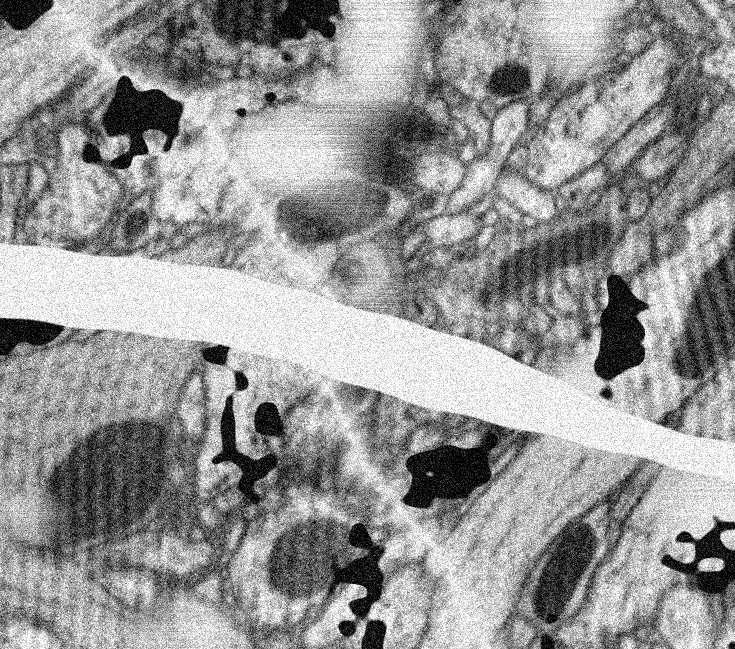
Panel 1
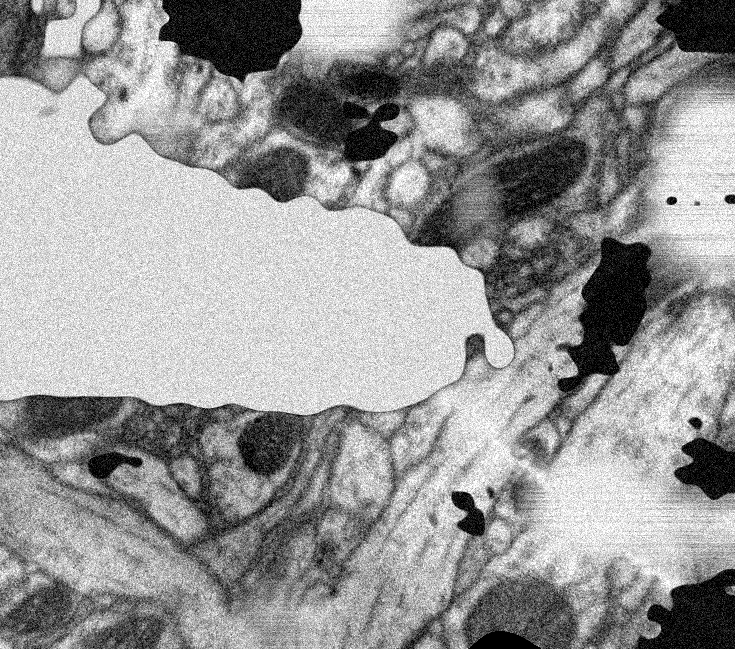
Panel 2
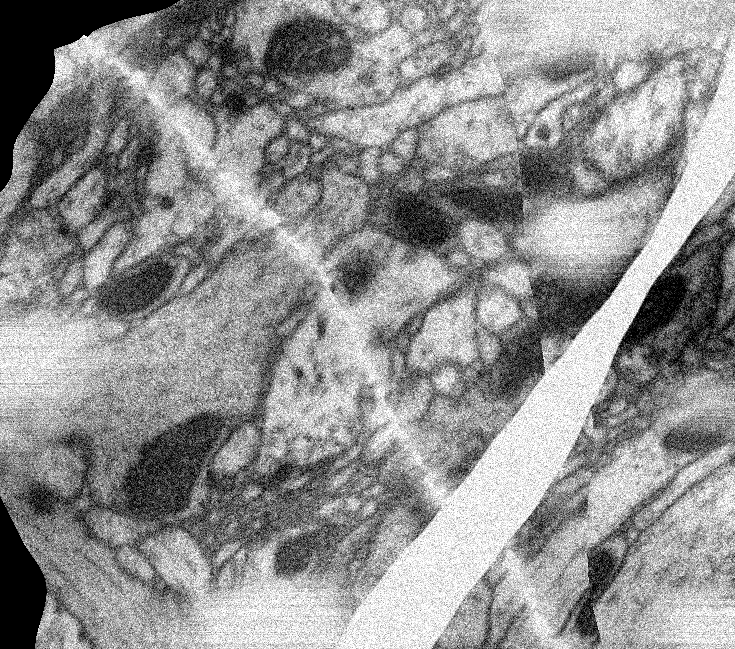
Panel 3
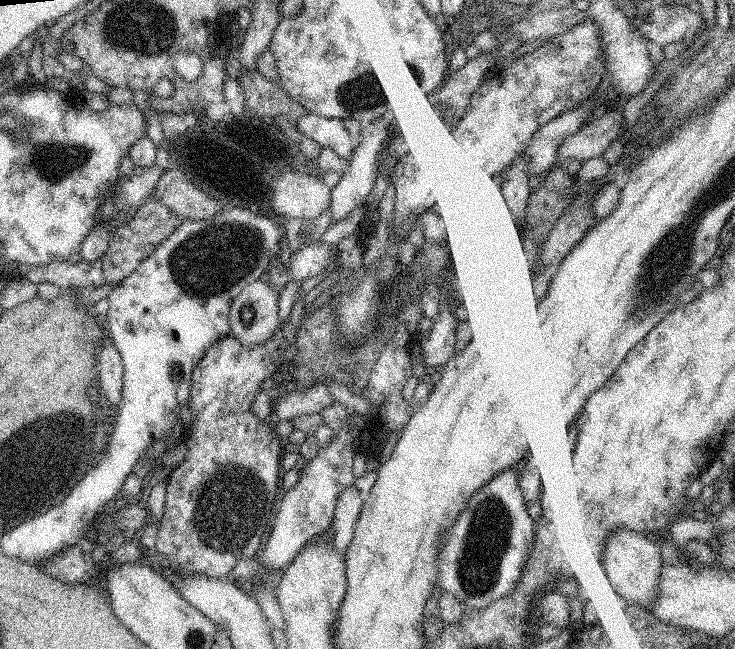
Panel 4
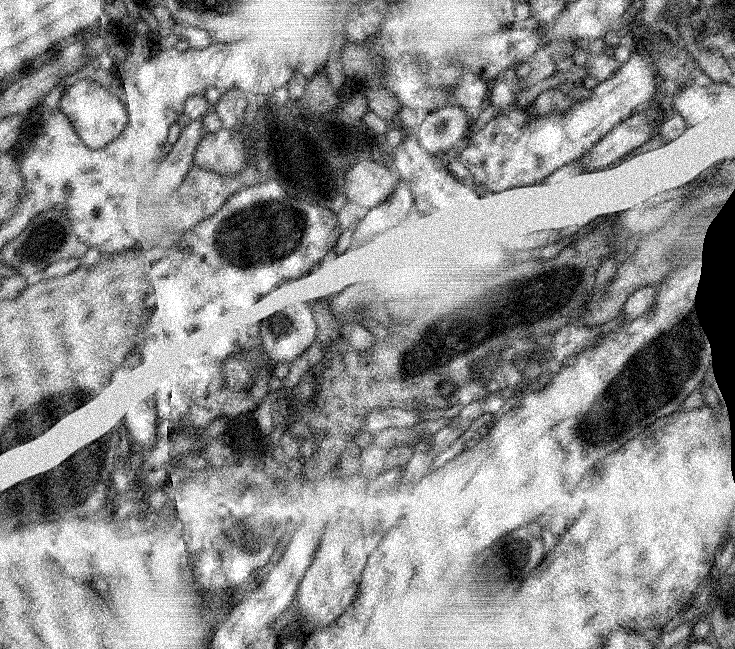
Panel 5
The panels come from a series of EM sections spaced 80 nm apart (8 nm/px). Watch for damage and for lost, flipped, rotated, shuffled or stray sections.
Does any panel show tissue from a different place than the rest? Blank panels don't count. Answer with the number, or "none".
none

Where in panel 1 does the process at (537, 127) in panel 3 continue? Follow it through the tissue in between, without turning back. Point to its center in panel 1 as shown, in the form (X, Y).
(508, 126)

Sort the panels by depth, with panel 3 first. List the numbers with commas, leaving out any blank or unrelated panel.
3, 2, 5, 1, 4

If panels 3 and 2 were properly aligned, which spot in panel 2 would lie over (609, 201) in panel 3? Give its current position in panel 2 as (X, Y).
(526, 90)

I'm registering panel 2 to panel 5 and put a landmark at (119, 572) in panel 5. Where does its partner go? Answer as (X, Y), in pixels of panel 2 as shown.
(143, 483)

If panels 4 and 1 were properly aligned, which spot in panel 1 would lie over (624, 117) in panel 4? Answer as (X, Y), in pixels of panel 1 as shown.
(672, 149)

